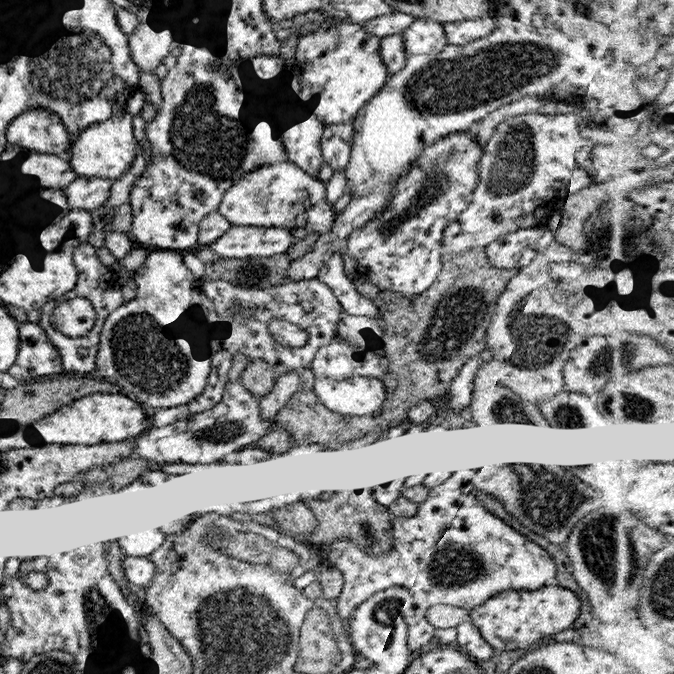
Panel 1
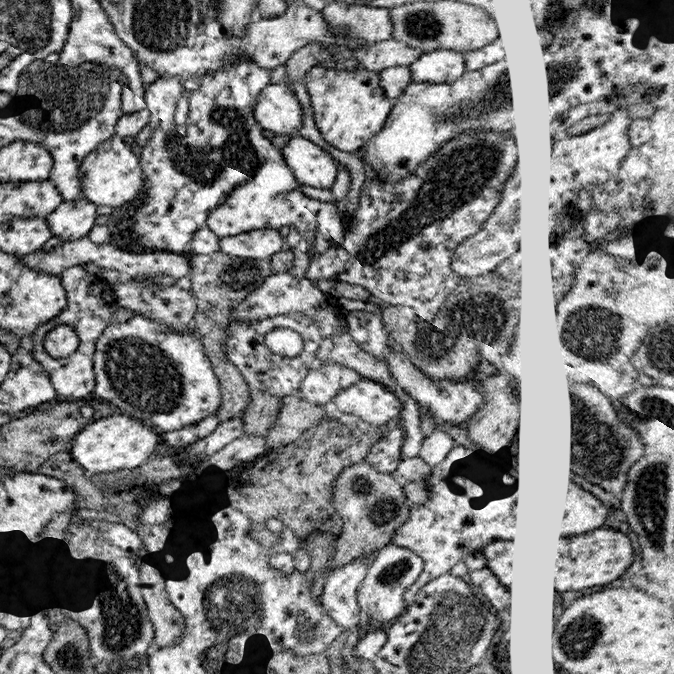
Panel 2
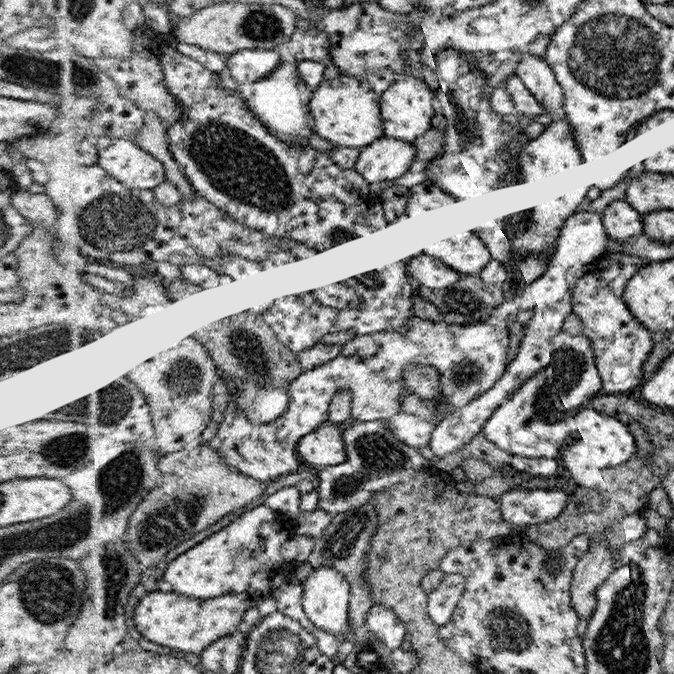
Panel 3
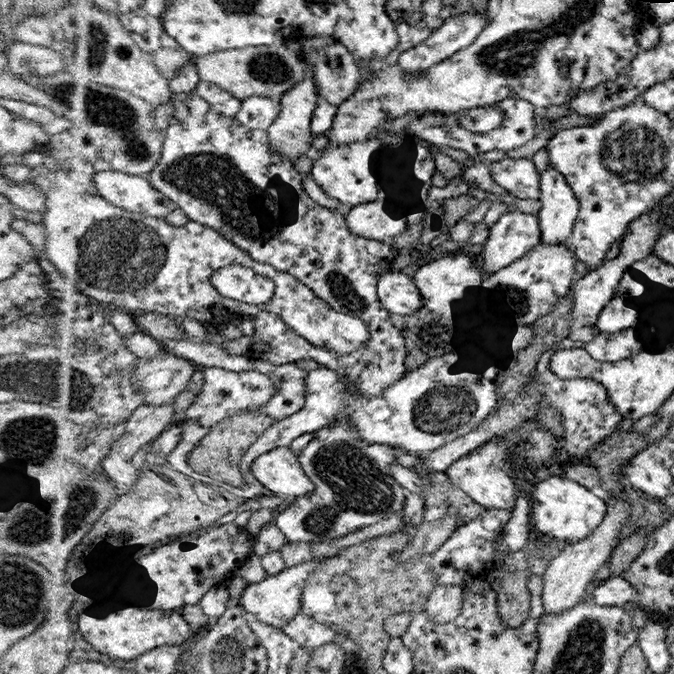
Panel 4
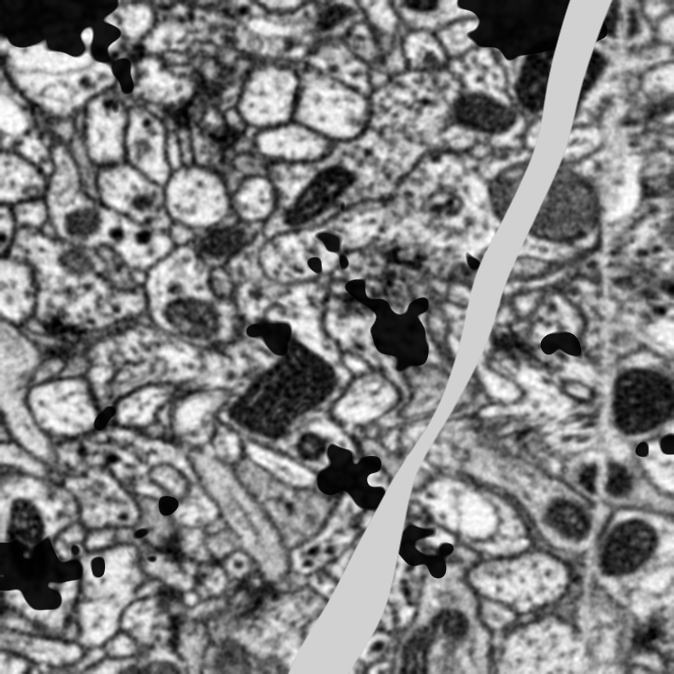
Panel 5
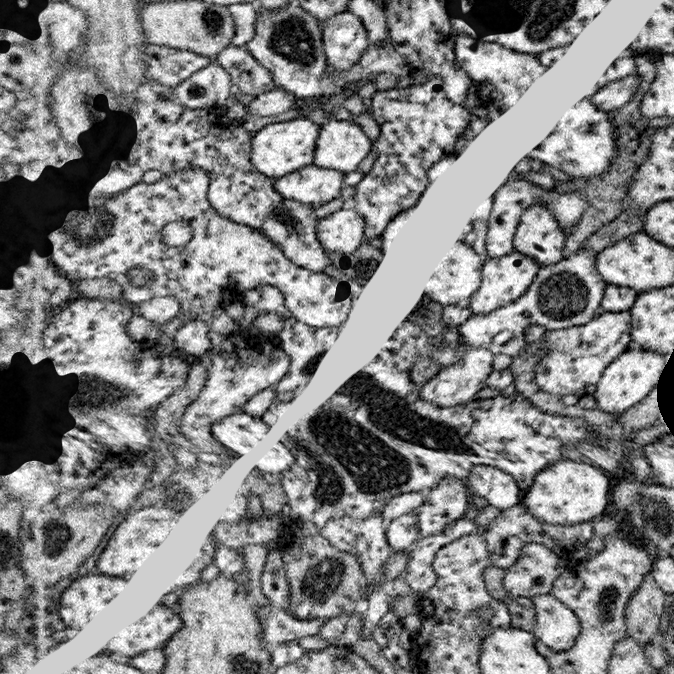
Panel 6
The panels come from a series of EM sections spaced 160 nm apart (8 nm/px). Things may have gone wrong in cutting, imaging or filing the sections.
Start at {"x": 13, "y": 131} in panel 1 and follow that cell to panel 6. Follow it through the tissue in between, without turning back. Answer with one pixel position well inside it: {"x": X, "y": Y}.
{"x": 671, "y": 223}

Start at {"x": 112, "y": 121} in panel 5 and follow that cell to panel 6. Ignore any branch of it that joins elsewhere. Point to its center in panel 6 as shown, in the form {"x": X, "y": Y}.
{"x": 540, "y": 235}

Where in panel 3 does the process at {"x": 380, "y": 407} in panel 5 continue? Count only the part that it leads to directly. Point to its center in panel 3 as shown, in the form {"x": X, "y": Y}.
{"x": 325, "y": 446}

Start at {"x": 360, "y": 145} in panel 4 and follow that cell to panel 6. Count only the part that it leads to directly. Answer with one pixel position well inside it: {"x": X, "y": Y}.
{"x": 282, "y": 148}

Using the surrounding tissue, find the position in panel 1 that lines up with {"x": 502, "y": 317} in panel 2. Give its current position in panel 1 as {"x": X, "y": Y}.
{"x": 484, "y": 303}

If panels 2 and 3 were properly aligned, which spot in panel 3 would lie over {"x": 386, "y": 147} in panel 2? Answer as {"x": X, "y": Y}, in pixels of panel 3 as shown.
{"x": 314, "y": 142}

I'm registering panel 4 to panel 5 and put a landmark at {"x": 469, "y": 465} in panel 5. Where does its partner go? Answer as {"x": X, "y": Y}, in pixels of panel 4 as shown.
{"x": 180, "y": 525}

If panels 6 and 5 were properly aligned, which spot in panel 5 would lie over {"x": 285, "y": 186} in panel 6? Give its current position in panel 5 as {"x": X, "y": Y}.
{"x": 333, "y": 155}

